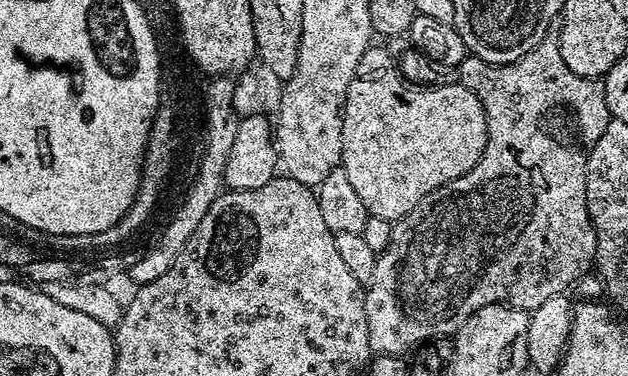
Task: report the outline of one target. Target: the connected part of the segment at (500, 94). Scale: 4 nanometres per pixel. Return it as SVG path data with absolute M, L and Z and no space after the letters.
M556 19L548 27L544 39L532 47L520 59L516 59L505 67L488 65L484 59L468 55L458 65L456 70L457 84L463 85L484 107L486 116L486 146L472 171L460 175L460 179L452 179L444 187L432 191L429 197L420 199L408 215L404 215L398 221L393 222L390 230L390 242L383 253L378 254L374 280L369 282L366 289L366 314L368 315L368 335L370 336L370 348L378 355L406 355L409 349L417 347L421 341L429 342L431 339L439 337L450 337L458 332L458 328L473 315L480 311L480 307L489 305L511 305L517 309L533 311L540 307L540 303L548 303L548 299L561 297L567 291L573 290L583 277L587 276L596 265L596 231L590 222L590 212L588 211L588 199L586 198L586 158L587 154L578 149L569 149L566 145L561 145L550 133L542 130L542 120L553 111L557 105L567 105L574 112L574 117L578 120L578 129L587 139L593 139L604 135L604 131L610 126L612 120L606 102L606 87L601 80L593 77L581 77L576 75L564 63L564 55L560 55L560 35L562 34L562 22Z

